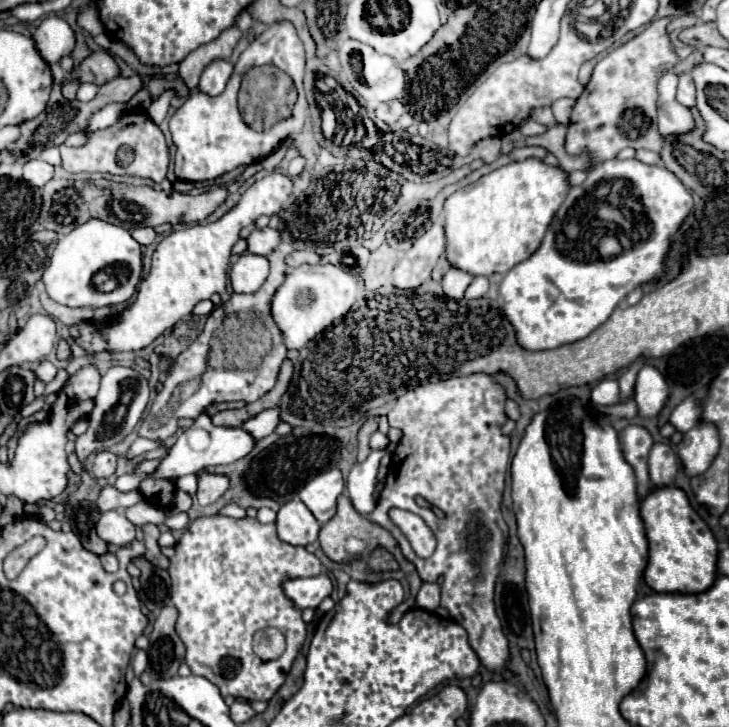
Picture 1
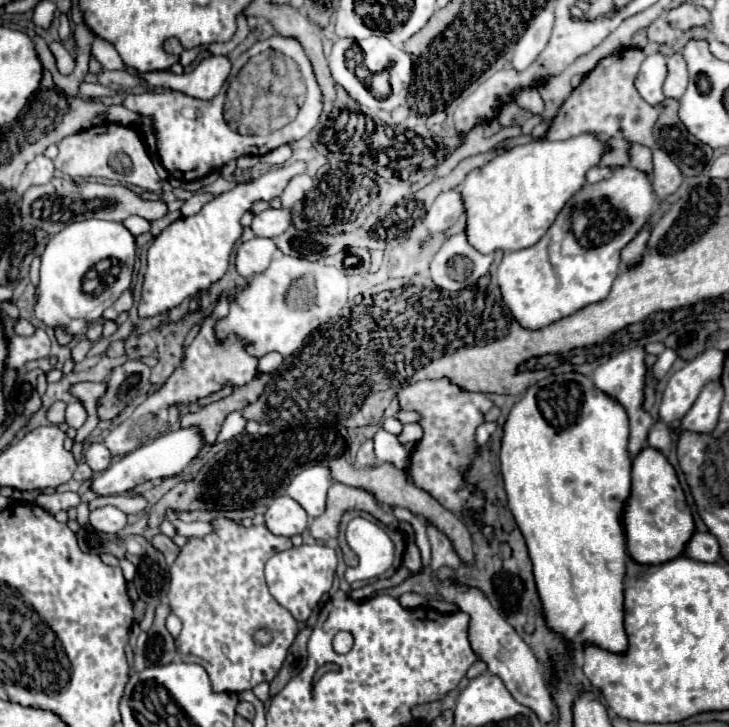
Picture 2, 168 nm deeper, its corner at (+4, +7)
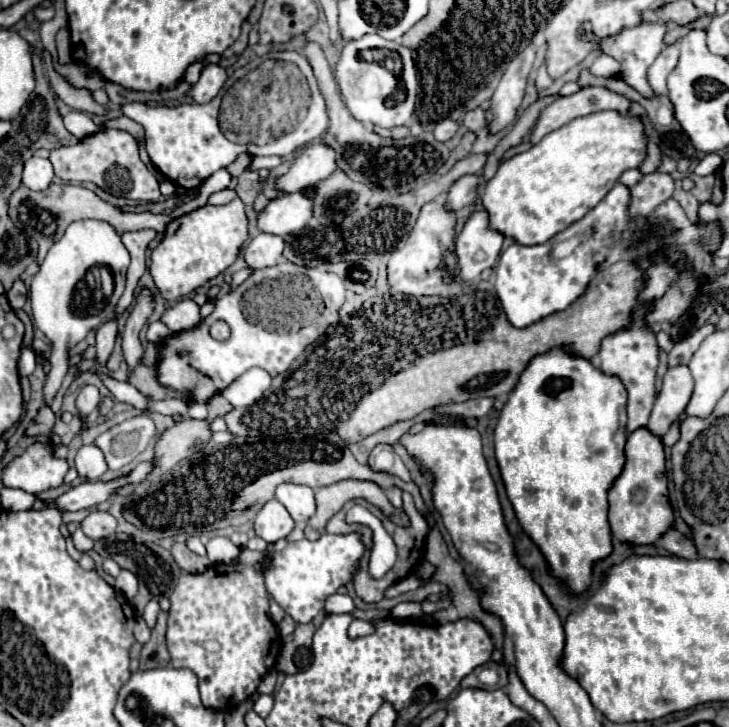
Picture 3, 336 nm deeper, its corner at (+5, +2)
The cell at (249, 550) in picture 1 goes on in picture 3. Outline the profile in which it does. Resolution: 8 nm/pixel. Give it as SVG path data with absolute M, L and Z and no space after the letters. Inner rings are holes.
M267 545L265 551L251 551L245 547L231 565L211 565L203 573L183 573L169 597L171 609L167 621L167 647L171 653L171 665L187 667L199 677L199 691L205 707L219 711L233 709L249 699L257 691L259 681L275 667L281 637L269 617L269 595L261 581L261 571L257 569L271 557L271 553L273 545Z

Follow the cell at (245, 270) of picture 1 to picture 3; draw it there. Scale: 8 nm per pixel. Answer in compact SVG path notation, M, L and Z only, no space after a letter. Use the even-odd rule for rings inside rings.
M259 233L255 239L247 243L243 251L245 263L251 271L277 265L281 255L283 255L283 239L269 233Z

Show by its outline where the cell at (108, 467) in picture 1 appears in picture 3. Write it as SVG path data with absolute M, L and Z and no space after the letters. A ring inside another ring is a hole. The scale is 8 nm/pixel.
M85 445L77 451L75 455L75 467L79 471L81 477L89 479L89 481L97 481L107 473L107 461L101 453L101 449L97 449L95 445Z

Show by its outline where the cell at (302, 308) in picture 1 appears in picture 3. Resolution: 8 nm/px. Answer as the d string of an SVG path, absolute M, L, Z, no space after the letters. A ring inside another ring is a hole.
M275 265L275 277L271 275L267 271L253 273L233 293L221 297L203 323L169 337L159 353L159 381L181 391L191 391L193 401L205 403L251 367L261 367L273 377L287 371L309 343L339 321L345 285L335 273L299 265ZM217 319L231 325L231 339L225 343L209 335L209 327Z

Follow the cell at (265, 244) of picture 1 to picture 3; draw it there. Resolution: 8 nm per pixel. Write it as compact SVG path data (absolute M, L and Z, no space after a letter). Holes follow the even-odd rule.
M297 191L291 195L277 197L271 201L257 219L257 227L263 233L273 235L289 235L305 227L305 221L311 217L313 199L305 191Z

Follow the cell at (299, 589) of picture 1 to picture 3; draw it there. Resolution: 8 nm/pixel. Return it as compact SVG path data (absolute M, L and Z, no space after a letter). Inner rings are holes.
M323 533L317 541L301 539L289 543L283 551L273 553L269 567L265 569L267 593L297 623L309 623L323 609L325 599L333 595L341 585L351 581L351 573L357 569L361 557L363 543L357 535Z

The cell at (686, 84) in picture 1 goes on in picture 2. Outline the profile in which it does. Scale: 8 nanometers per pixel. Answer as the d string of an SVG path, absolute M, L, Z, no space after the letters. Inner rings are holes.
M676 52L676 54L668 56L668 76L666 76L666 82L662 86L662 92L664 92L664 96L678 100L684 94L686 84L688 84L686 62L684 62L682 54Z

